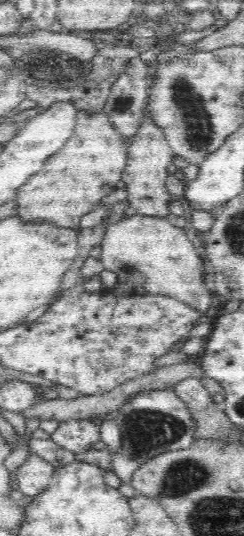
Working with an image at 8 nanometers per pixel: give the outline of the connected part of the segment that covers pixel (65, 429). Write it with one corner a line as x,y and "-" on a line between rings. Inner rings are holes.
63,421
50,438
55,444
71,452
92,450
92,444
101,440
100,427
93,421

